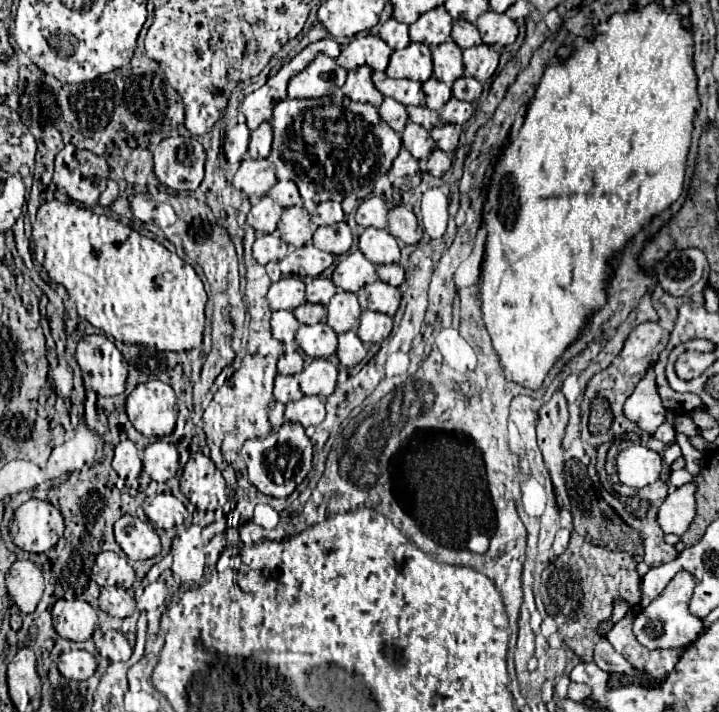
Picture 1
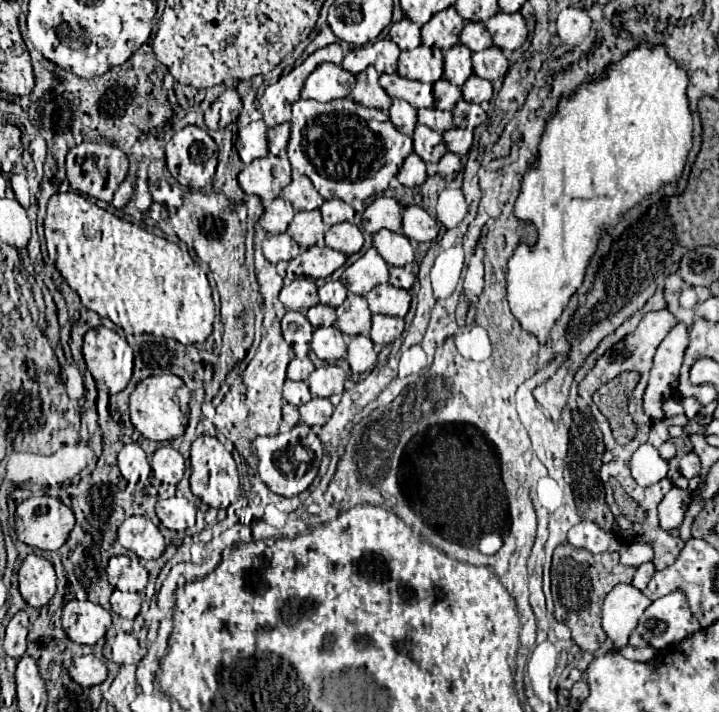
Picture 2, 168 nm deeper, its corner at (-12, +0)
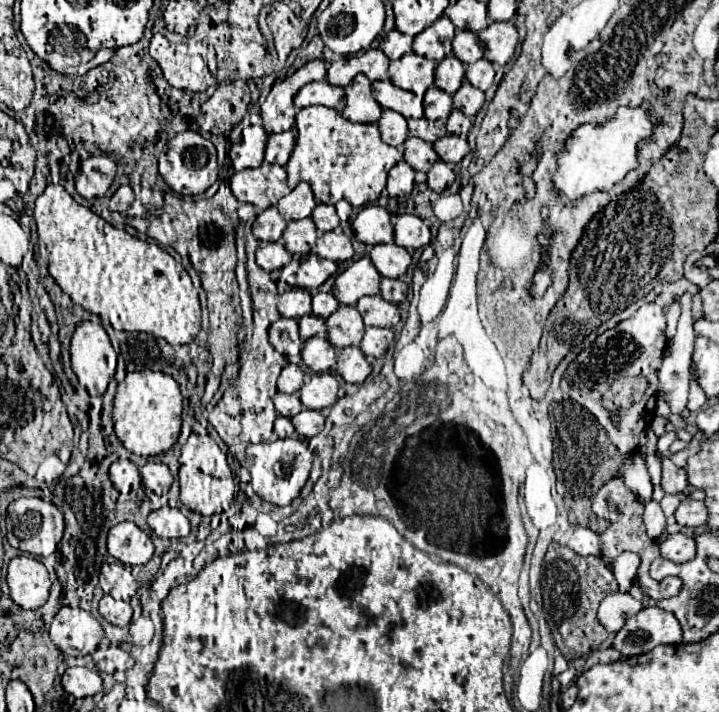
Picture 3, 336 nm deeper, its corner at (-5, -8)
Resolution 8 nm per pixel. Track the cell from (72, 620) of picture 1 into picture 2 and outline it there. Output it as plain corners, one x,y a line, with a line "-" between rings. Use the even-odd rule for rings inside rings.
70,600
62,612
62,628
78,644
96,644
112,626
112,616
100,604

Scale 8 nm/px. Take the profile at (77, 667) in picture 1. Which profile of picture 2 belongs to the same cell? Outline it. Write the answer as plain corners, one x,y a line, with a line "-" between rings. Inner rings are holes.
94,654
74,658
68,672
70,672
72,680
78,682
80,686
96,686
106,680
106,664
104,664
104,660
96,658

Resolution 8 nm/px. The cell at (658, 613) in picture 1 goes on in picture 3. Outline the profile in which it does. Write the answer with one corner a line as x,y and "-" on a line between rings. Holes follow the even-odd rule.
657,606
643,608
629,618
625,626
615,634
613,648
623,656
637,656
653,650
659,644
679,644
681,626
677,618

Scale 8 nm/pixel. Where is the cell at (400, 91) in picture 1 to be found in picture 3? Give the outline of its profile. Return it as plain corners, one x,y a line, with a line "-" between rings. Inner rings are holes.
389,80
373,82
371,88
373,88
373,96
381,108
395,110
395,112
403,114
405,118
421,118
423,116
422,97
409,94
407,90
393,86

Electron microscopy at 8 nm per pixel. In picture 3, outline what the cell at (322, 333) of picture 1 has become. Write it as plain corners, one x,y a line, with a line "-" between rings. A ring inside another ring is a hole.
325,338
307,340
301,358
313,372
331,372
335,368
335,348

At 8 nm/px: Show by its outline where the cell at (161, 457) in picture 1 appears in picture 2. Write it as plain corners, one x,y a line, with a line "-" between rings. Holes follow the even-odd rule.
160,446
150,462
152,473
150,483
157,489
159,498
174,496
176,484
182,480
186,462
178,450
172,446

